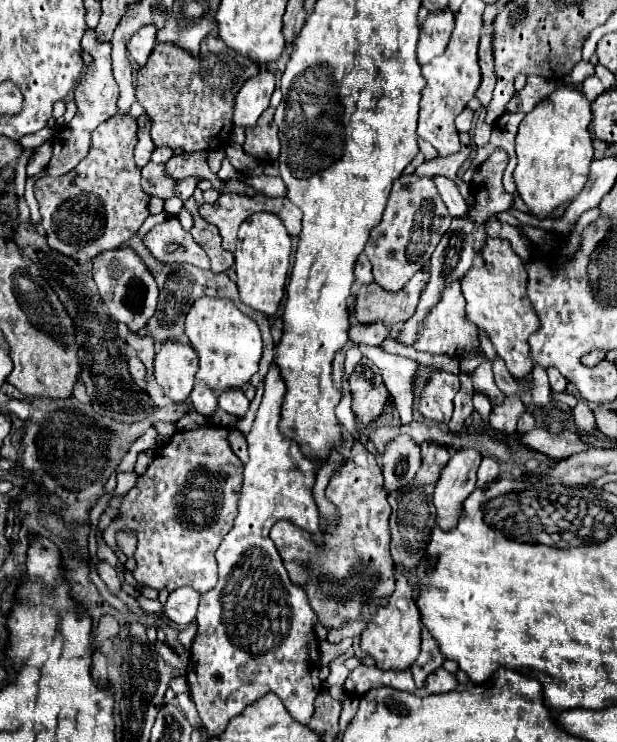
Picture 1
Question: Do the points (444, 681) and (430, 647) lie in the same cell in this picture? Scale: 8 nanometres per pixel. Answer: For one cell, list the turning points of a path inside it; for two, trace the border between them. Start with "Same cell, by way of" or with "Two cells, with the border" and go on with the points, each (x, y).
Two cells, with the border (419, 691), (425, 688), (427, 677), (430, 674), (432, 674), (432, 672), (435, 672), (438, 668), (442, 667)

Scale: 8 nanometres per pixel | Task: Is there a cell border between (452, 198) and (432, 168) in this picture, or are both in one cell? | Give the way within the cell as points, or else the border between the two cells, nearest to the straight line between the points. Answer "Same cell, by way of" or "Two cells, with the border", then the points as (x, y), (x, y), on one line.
Two cells, with the border (433, 177), (445, 176), (449, 180), (453, 180), (469, 208)

